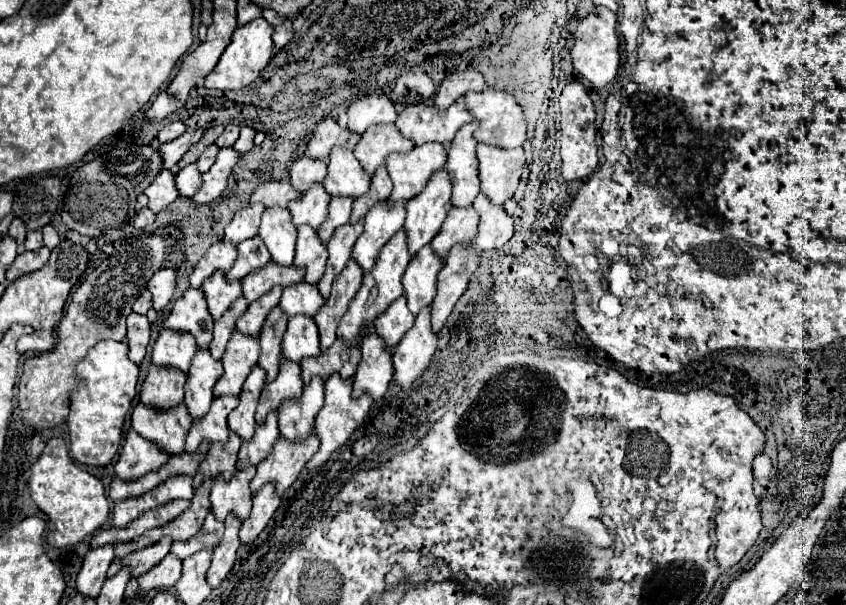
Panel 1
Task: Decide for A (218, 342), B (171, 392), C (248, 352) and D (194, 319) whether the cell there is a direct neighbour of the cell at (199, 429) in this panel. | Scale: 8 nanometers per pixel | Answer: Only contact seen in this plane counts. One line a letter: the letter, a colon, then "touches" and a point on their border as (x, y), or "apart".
A: apart
B: apart
C: touches (226, 394)
D: apart

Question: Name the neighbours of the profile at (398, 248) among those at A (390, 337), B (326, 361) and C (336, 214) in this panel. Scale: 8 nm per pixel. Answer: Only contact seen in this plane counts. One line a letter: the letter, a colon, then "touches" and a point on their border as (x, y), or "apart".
A: touches (384, 310)
B: touches (349, 341)
C: apart

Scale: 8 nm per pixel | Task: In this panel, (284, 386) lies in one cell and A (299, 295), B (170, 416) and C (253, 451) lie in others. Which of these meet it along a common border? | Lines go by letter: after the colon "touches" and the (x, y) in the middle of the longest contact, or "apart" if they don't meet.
A: apart
B: apart
C: touches (266, 416)

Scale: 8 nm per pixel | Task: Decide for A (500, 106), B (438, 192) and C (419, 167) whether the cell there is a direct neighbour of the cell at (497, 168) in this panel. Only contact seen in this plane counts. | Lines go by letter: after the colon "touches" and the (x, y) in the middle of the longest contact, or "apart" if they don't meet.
A: touches (499, 145)
B: apart
C: apart

